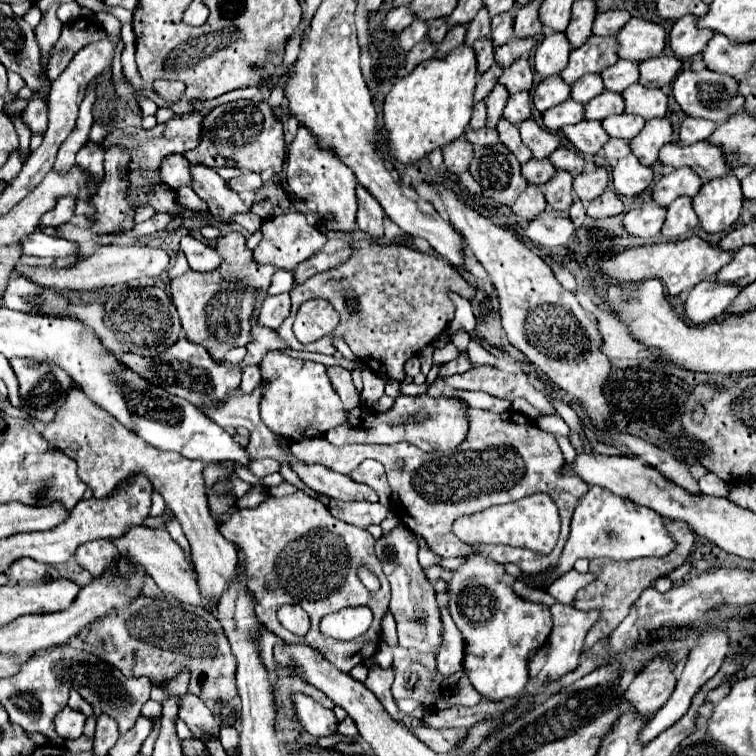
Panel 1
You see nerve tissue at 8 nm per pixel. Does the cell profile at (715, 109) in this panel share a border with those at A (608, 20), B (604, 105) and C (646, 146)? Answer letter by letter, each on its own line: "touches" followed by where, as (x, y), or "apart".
A: apart
B: apart
C: apart

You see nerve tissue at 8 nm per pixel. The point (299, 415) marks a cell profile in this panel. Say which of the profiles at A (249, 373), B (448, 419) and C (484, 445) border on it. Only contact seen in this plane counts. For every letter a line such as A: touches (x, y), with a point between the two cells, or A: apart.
A: touches (260, 373)
B: touches (343, 405)
C: touches (306, 438)

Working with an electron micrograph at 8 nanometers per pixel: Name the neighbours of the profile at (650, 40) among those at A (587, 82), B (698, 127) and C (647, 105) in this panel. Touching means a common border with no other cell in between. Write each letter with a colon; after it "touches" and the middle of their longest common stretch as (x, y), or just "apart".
A: apart
B: apart
C: apart

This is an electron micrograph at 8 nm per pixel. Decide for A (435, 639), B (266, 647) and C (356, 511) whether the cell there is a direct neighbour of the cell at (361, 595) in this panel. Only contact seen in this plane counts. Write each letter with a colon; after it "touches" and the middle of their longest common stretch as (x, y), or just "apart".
A: touches (383, 572)
B: touches (272, 632)
C: touches (329, 511)

